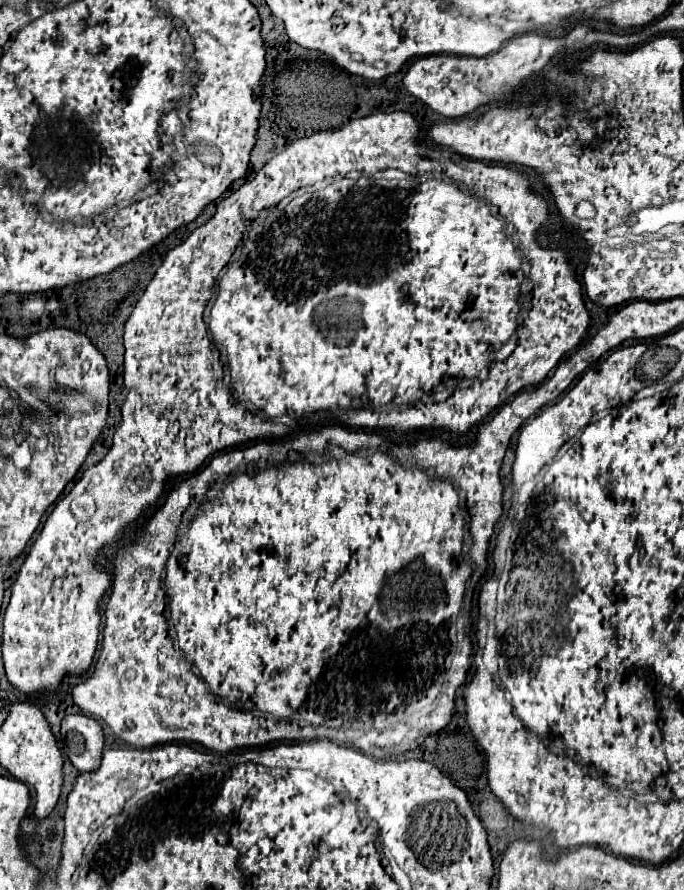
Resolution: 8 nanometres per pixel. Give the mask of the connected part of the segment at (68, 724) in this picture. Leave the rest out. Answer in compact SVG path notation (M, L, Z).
M85 714L67 716L61 724L61 738L63 752L79 772L93 772L95 768L99 768L103 730L95 718Z

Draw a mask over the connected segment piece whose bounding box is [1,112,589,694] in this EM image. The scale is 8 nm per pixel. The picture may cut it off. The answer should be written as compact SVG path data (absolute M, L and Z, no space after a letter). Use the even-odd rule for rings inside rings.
M391 112L391 114L373 114L373 116L367 116L367 118L359 118L359 120L353 120L353 122L349 122L349 124L347 124L347 126L343 126L343 128L339 128L339 130L327 130L327 132L317 132L317 134L313 134L313 136L305 136L305 138L299 138L299 140L295 140L295 142L293 142L293 144L289 144L289 146L287 146L287 148L285 148L285 150L283 150L283 152L281 152L281 154L277 154L277 156L273 156L273 158L271 158L271 162L269 162L269 164L265 164L265 166L263 166L263 168L261 168L261 170L259 170L259 172L257 172L257 176L255 176L255 178L253 178L253 180L251 180L251 186L247 186L247 184L249 184L249 182L245 182L245 184L243 184L243 186L241 186L241 188L239 188L239 190L235 190L235 192L231 192L231 196L227 196L227 198L225 198L225 200L223 200L223 202L221 202L221 204L219 204L219 206L217 206L217 212L215 212L215 216L213 216L213 218L211 218L211 220L209 220L209 222L207 222L207 224L203 224L203 226L199 226L199 228L197 228L197 230L193 230L193 232L191 232L191 234L189 234L189 238L187 238L187 240L185 240L185 242L183 242L183 244L179 244L179 246L175 246L175 248L173 248L173 250L171 250L171 252L169 252L169 254L167 254L167 258L165 258L165 260L163 260L163 264L161 264L161 266L159 266L159 270L157 270L157 274L155 274L155 276L153 276L153 278L151 278L151 282L149 282L149 284L147 284L147 288L145 288L145 292L143 292L143 296L141 296L141 298L139 298L139 302L137 302L137 306L135 306L135 310L133 310L133 312L131 312L131 316L129 316L129 320L127 320L127 324L125 324L125 325L124 325L124 334L123 334L123 343L124 343L124 348L125 348L125 354L124 354L124 362L123 362L123 380L124 380L124 389L125 389L125 390L127 390L127 398L125 398L125 402L123 402L123 408L121 408L121 414L123 414L123 422L121 422L121 426L119 426L119 428L117 428L117 432L115 432L115 438L113 438L113 446L111 446L111 450L109 450L109 454L107 454L107 456L105 456L105 458L103 458L103 460L101 460L101 462L99 462L99 464L95 464L95 466L93 466L93 468L89 468L89 470L87 470L87 472L85 472L85 474L83 474L83 476L81 476L81 480L79 480L79 482L77 482L77 484L75 484L75 486L73 486L73 490L71 490L71 492L69 492L69 494L67 494L67 496L65 496L65 498L63 498L63 500L61 500L61 502L59 502L59 504L57 504L57 506L55 506L55 510L53 510L53 512L51 512L51 516L49 516L49 518L47 518L47 522L45 522L45 526L43 526L43 530L41 530L41 534L39 534L39 538L37 538L37 540L35 540L35 544L33 544L33 548L31 548L31 550L29 550L29 554L27 554L27 558L25 558L25 562L23 562L23 566L21 566L21 570L19 570L19 576L17 576L17 580L15 580L15 584L13 584L13 592L11 592L11 600L9 600L9 606L7 606L7 610L5 610L5 620L3 620L3 646L1 646L1 652L3 652L3 662L5 662L5 672L7 672L7 678L9 678L9 682L11 682L11 684L13 684L13 686L15 686L15 688L17 688L17 690L21 690L21 692L25 692L25 694L33 694L33 692L51 692L51 690L53 690L53 688L55 688L55 686L59 686L59 684L61 684L61 682L63 682L63 676L67 676L67 674L83 674L83 672L85 672L85 670L87 670L87 668L89 668L89 664L91 664L91 660L93 660L93 654L95 654L95 650L97 650L97 636L99 636L99 600L101 600L101 598L103 598L103 594L105 594L105 592L107 592L107 590L109 590L109 586L111 586L111 574L109 574L109 572L107 572L107 570L103 570L103 568L99 568L99 564L97 564L97 558L99 558L99 552L101 552L101 548L103 548L103 546L107 546L107 544L111 544L111 542L115 542L115 540L119 540L119 538L121 538L121 534L123 534L123 532L125 532L125 528L127 528L127 526L131 526L131 524L133 524L133 522L135 522L135 520L137 520L137 518L139 518L139 516L141 516L141 514L143 514L143 512L145 512L145 510L147 510L147 508L149 508L149 506L151 506L151 504L155 504L155 502L157 502L157 498L159 498L159 496L161 496L161 492L163 492L163 486L165 486L165 482L167 482L167 480L169 480L169 476L181 476L181 474L191 474L191 472L195 472L195 470L197 470L197 468L199 468L199 466L201 466L201 464L205 464L205 460L209 460L209 458L211 458L211 456L213 456L213 454L215 454L215 452L221 452L221 450L223 450L223 448L231 448L231 446L237 446L237 444L241 444L241 442L247 442L247 440L255 440L255 438L267 438L267 436L273 436L273 434L275 434L275 436L279 436L279 434L281 434L281 432L279 432L279 430L277 430L277 428L275 428L275 426L273 426L273 432L269 432L269 428L271 428L271 426L269 426L269 420L267 420L267 418L265 418L265 416L261 416L261 414L257 414L257 412L251 412L251 404L239 404L239 402L237 402L237 400L235 400L235 398L233 398L233 392L231 392L231 386L229 386L229 384L227 384L227 382L225 382L225 378L223 378L223 376L225 376L225 366L223 366L223 362L221 362L221 360L219 360L219 356L215 356L215 346L213 346L213 342L215 342L215 344L217 344L217 346L221 346L221 348L225 348L225 350L227 350L227 366L229 366L229 370L231 370L231 378L233 378L233 388L235 388L235 394L237 394L237 396L239 396L239 400L251 400L251 402L253 402L253 404L255 404L255 406L257 406L257 408L259 408L259 410L263 410L263 412L265 412L265 414L267 414L267 416L269 416L269 418L277 418L277 416L283 416L283 414L287 414L287 415L290 415L290 416L291 416L291 415L292 415L292 416L293 416L293 415L294 415L294 418L296 418L296 419L297 419L297 420L301 420L301 421L302 421L302 423L303 423L303 421L305 421L305 419L304 419L304 418L305 418L305 417L306 417L306 416L307 416L307 417L308 417L308 416L311 416L311 418L313 418L313 416L314 416L314 413L316 413L316 412L318 412L318 416L319 416L319 415L320 415L320 414L321 414L321 415L322 415L322 410L331 410L331 411L333 411L333 412L335 412L335 413L336 413L336 414L337 414L337 416L338 416L338 417L330 417L330 420L335 420L335 419L336 419L336 420L338 420L338 422L339 422L339 423L344 423L344 424L348 424L348 417L349 417L349 415L350 415L350 414L351 414L351 413L352 413L352 406L359 406L359 402L361 402L361 404L363 404L363 406L371 406L371 408L377 408L377 406L387 406L387 404L389 404L389 402L393 402L393 404L403 404L403 402L417 402L417 400L421 400L421 398L423 398L423 396L425 396L425 394L427 394L427 392L431 392L431 388L433 388L433 386L437 386L437 384L441 384L441 382L443 382L443 380L445 380L445 378L453 378L453 376L451 376L451 374L453 374L453 370L457 370L457 368L467 368L467 378L475 378L475 376L477 376L477 374L479 374L479 370L481 370L481 368L485 368L485 366L489 366L489 360L493 360L493 352L495 352L495 350L497 350L497 348L499 348L499 346L501 346L501 344L503 344L503 342L507 342L507 340L509 340L509 336L512 336L512 335L514 335L514 334L516 334L516 331L517 331L517 346L515 346L515 350L513 350L513 352L511 352L511 356L509 356L509 358L507 358L507 360L503 360L503 362L495 362L495 364L493 364L493 366L491 366L491 368L489 368L489 376L487 376L487 380L475 380L475 384L473 384L473 386L469 386L469 388L463 388L463 390L457 390L457 392L453 392L453 394L451 394L451 396L449 396L449 398L447 398L447 400L445 400L445 402L435 402L435 400L427 400L427 402L419 402L419 404L413 404L413 406L411 406L411 408L407 408L407 410L405 410L405 412L391 412L391 414L383 414L383 412L381 412L381 414L377 414L377 412L367 412L367 414L365 414L365 410L361 410L361 412L357 412L357 426L367 426L367 428L381 428L381 426L391 426L391 428L397 428L397 430L401 430L401 432L407 432L407 430L419 430L419 428L421 428L421 430L447 430L447 432L453 432L453 434L465 434L465 432L467 432L467 430L469 430L469 428L471 428L471 426L475 426L475 424L477 424L477 422L481 422L481 420L483 420L483 418L485 418L485 416L487 416L487 414L489 414L489 412L491 412L491 410L495 410L495 408L497 408L497 406L501 406L501 404L503 404L503 402L505 402L505 400L507 400L507 398L509 398L509 396L513 396L513 394L517 394L517 392L521 392L521 390L523 390L523 388L527 388L527 386L537 386L537 384L541 384L541 382L543 382L543 380L545 380L545 378L547 378L547 374L549 374L549 372L551 372L551 370L553 370L553 368L555 368L555 366L557 366L557 362L559 362L559 360L561 360L561 358L563 358L563 356L565 356L565 354L567 354L567 352L571 352L571 350L573 350L573 348L575 348L575 346L577 346L577 344L579 344L579 342L581 342L581 340L583 340L583 336L585 336L585 332L587 332L587 326L589 326L589 314L587 314L587 310L585 310L585 304L583 304L583 298L581 298L581 286L579 286L579 282L577 282L577 278L575 278L575 272L573 272L573 266L571 266L571 264L569 264L569 262L567 262L567 254L565 254L565 250L561 250L561 248L541 248L541 246L539 246L539 244L537 244L537 240L535 240L535 232L537 232L537 230L539 230L539 228L541 228L541 226L543 226L543 224L547 224L547 220L549 220L549 206L547 206L547 202L545 202L545 200L543 200L543 198L541 198L541 196L537 196L537 194L533 194L533 192L531 192L531 188L529 188L529 184L527 184L527 178L525 178L525 176L523 176L523 174L521 174L521 172L517 172L517 170L513 170L513 168L507 168L507 166L501 166L501 164L483 164L483 162L471 162L471 160L465 160L465 158L459 158L459 154L447 154L447 152L431 152L431 148L427 148L427 146L423 146L423 144L419 144L419 142L417 142L417 132L419 132L419 126L417 126L417 122L415 122L415 118L413 118L413 116L411 116L411 114L407 114L407 112ZM273 206L277 206L277 210L275 210L275 212L273 212L273 216L271 216L271 220L269 220L269 230L267 230L267 232L263 232L263 224L261 224L261 222L257 222L257 224L253 224L253 222L255 222L255 220L257 220L257 218L259 218L259 212L261 212L261 210L269 210L269 208L273 208ZM495 208L496 208L496 210L497 210L497 212L499 212L499 214L501 214L501 216L503 216L503 218L505 218L505 220L506 220L506 221L507 221L507 222L509 222L509 224L511 224L511 226L513 226L513 228L515 228L515 232L517 232L517 233L505 233L505 232L503 232L503 228L505 228L505 222L503 222L503 220L499 220L499 218L495 218ZM247 224L253 224L253 226L251 226L251 230L249 230L249 234L247 234L247 238L245 238L245 240L247 240L247 242L249 242L249 240L251 240L251 242L255 242L255 248L253 248L253 250L251 250L251 248L249 248L249 250L247 250L247 248L245 248L245 242L243 242L243 246L241 246L241 248L243 248L243 250L241 250L241 258L239 258L239 262L235 262L235 264L233 264L233 266L231 266L231 270L229 270L229 274L225 274L225 276L223 276L223 278L221 278L221 280L219 280L219 284L217 284L217 298L215 298L215 302L213 302L213 308L211 308L211 316L209 316L209 330L211 330L211 336L213 336L213 342L211 342L211 338L209 338L209 334L207 334L207 328L205 328L205 324L203 324L203 310L205 310L205 306L207 306L207 304L209 304L209 300L211 300L211 298L213 298L213 292L215 292L215 282L217 282L217 276L219 276L219 272L221 272L221 270L223 270L223 266L225 266L225 264L227 264L227 262L229 262L229 260L231 260L231 254L233 254L233 252L235 252L235 248L237 248L237 246L239 246L239 244L241 244L241 238L243 238L243 232L245 232L245 228L247 228ZM271 250L281 250L281 256L283 256L283 258L279 258L279 260L273 260L273 256L271 256ZM521 252L523 252L523 258L525 258L525 260L527 260L527 262L529 262L529 264L531 264L531 270L529 270L529 280L531 280L531 282L533 282L533 290L531 290L531 296L528 296L528 293L523 293L523 292L522 292L522 291L521 291L521 288L519 288L519 286L521 286L521 282L523 282L523 278L525 278L525 276L523 276L523 272L517 272L517 270L519 270L519 268L521 268Z

